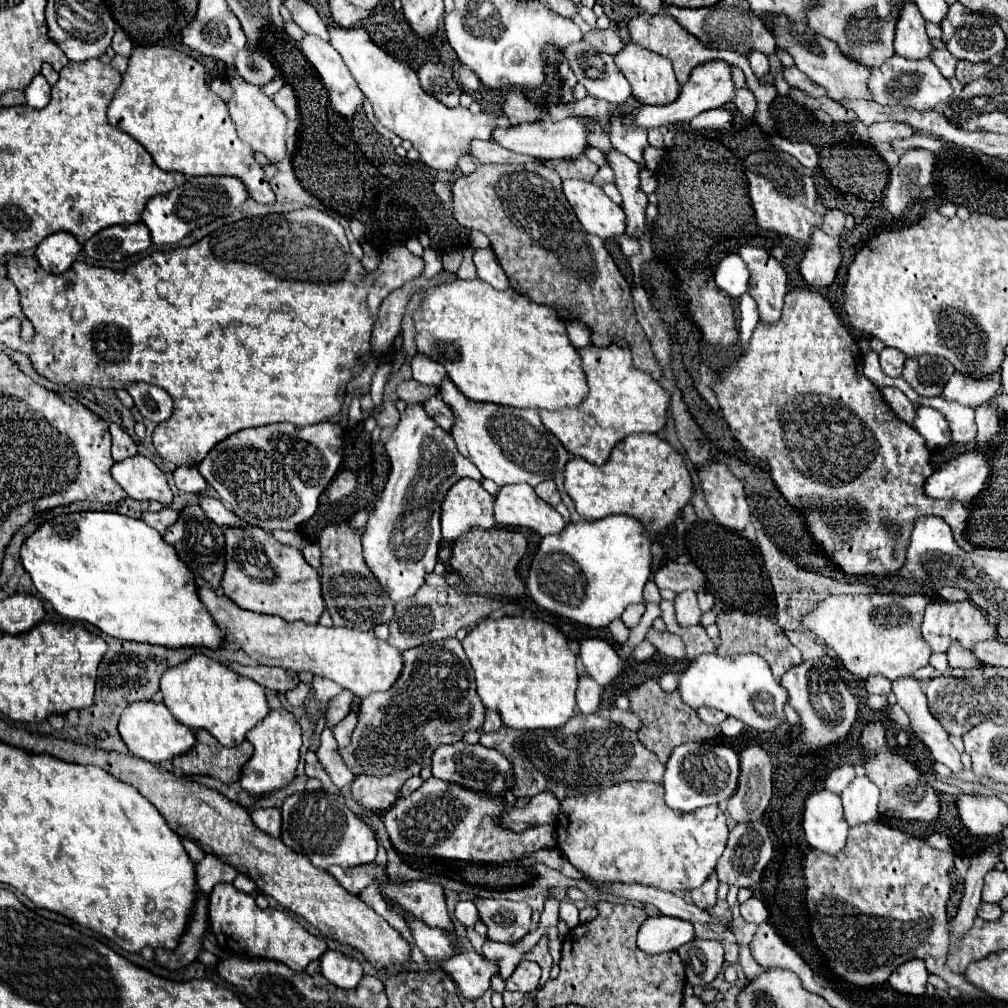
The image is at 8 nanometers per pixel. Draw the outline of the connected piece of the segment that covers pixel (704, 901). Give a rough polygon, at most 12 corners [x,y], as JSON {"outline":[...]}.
{"outline":[[713,872],[701,888],[691,890],[693,902],[705,910],[717,902],[719,880]]}

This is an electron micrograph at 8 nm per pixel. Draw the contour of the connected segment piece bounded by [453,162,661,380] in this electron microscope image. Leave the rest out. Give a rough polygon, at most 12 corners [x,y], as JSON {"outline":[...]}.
{"outline":[[543,164],[453,184],[509,284],[661,378],[631,286]]}

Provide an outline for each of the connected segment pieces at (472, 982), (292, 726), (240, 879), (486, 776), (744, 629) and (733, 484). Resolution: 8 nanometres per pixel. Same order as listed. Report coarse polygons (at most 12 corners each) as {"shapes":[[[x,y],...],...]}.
{"shapes":[[[477,952],[445,960],[465,998],[477,1000],[497,972]],[[271,710],[247,740],[255,752],[241,770],[249,794],[269,794],[295,776],[301,728]],[[238,873],[233,886],[253,894],[257,890],[255,882],[245,874]],[[443,744],[435,778],[503,796],[511,764],[481,744]],[[717,616],[719,656],[759,654],[781,676],[801,652],[767,616]],[[723,462],[699,468],[711,514],[739,532],[751,512],[743,484]]]}

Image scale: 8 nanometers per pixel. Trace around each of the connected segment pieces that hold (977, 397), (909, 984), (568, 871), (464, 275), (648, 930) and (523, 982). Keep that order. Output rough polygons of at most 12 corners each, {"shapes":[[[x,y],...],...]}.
{"shapes":[[[955,372],[943,388],[947,402],[981,406],[1001,388],[999,378]],[[917,958],[889,978],[893,990],[921,996],[927,968]],[[537,850],[525,856],[525,864],[543,862],[567,878],[583,880],[559,850]],[[474,248],[462,249],[463,260],[458,278],[475,279],[477,272],[472,260]],[[651,916],[639,928],[647,954],[677,950],[693,938],[693,924]],[[521,960],[505,980],[507,990],[533,992],[541,978],[537,962]]]}

